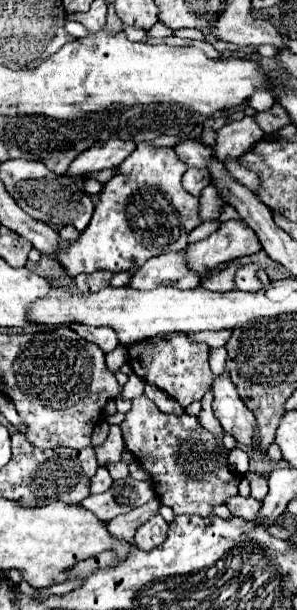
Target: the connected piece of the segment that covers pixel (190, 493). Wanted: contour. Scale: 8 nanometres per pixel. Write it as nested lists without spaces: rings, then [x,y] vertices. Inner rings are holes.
[[[147,396],[131,400],[131,410],[121,422],[127,450],[149,472],[157,498],[171,506],[175,514],[213,516],[213,508],[237,496],[237,476],[229,470],[225,446],[217,444],[213,432],[205,430],[199,416],[165,414]]]

